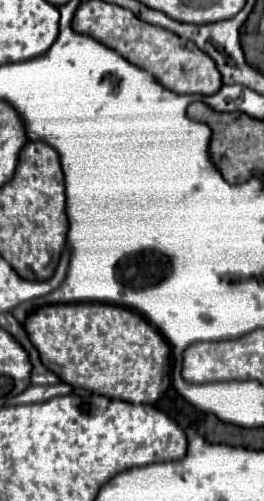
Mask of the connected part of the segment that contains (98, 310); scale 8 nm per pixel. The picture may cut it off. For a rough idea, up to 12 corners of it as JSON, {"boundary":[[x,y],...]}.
{"boundary":[[52,304],[22,326],[64,384],[154,404],[170,346],[140,314]]}

